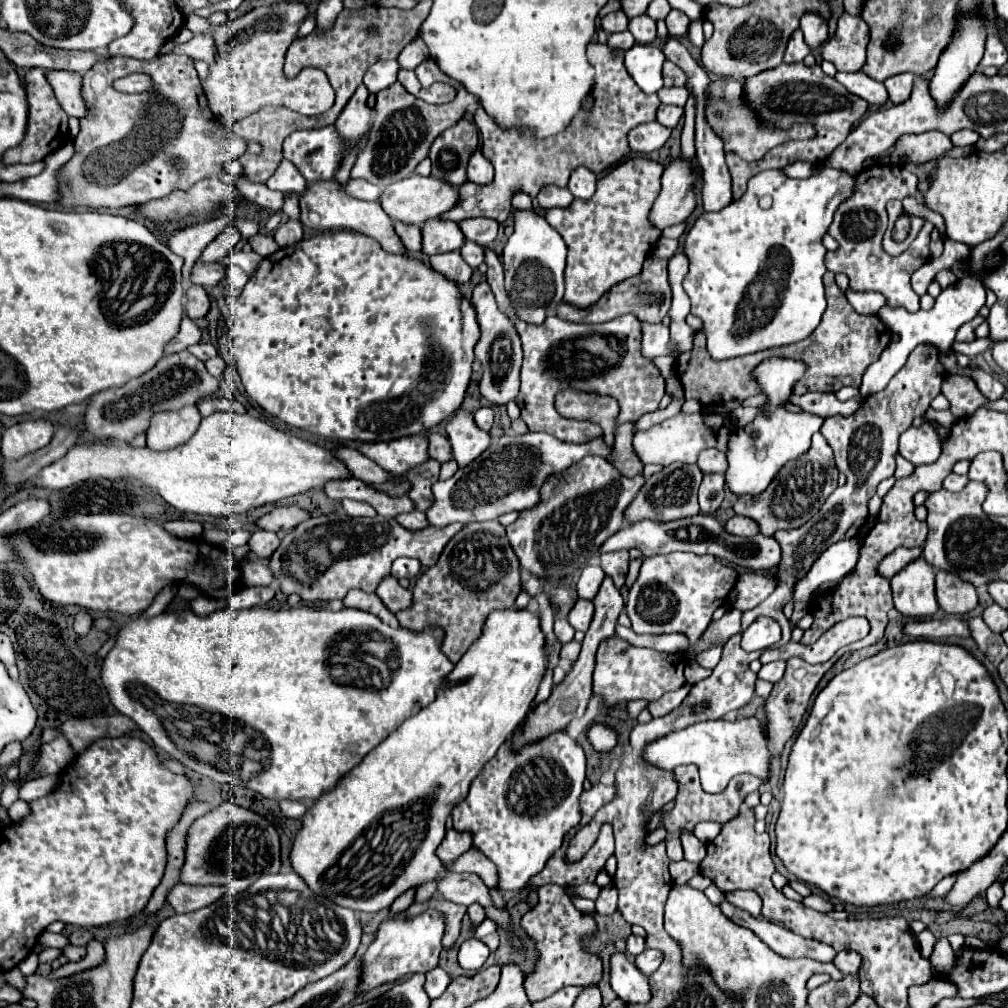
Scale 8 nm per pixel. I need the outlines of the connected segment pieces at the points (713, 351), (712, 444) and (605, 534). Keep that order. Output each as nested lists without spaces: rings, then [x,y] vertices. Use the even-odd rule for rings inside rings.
[[[823,168],[807,180],[789,178],[783,170],[763,170],[749,180],[739,200],[733,200],[719,212],[705,212],[697,218],[685,236],[683,254],[689,260],[689,272],[683,278],[683,288],[691,298],[691,314],[703,322],[701,332],[707,338],[707,352],[713,360],[727,360],[799,342],[817,328],[825,312],[823,274],[827,270],[823,264],[827,250],[821,244],[821,236],[827,232],[833,212],[851,194],[853,186],[855,176],[835,168]],[[761,196],[771,196],[773,202],[769,208],[757,204]],[[775,246],[789,254],[791,266],[773,318],[769,322],[737,320],[747,286],[763,270],[763,262]],[[743,252],[745,260],[749,260],[749,272],[743,272]]]
[[[677,414],[673,418],[663,420],[661,424],[655,424],[653,428],[645,432],[637,432],[633,436],[633,450],[639,454],[643,464],[673,464],[673,462],[685,462],[693,464],[697,462],[697,456],[705,448],[719,448],[721,452],[727,452],[727,438],[735,430],[729,418],[713,416],[713,414]]]
[[[585,456],[571,468],[547,476],[539,490],[539,504],[519,512],[519,518],[507,526],[507,540],[519,558],[521,570],[549,580],[549,602],[557,614],[567,616],[575,604],[573,588],[565,586],[563,580],[581,570],[587,560],[599,552],[599,544],[623,528],[623,512],[643,482],[641,474],[635,478],[621,476],[601,456]]]

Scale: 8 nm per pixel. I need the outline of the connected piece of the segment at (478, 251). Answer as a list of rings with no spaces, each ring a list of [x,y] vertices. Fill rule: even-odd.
[[[465,240],[463,248],[461,248],[461,256],[471,268],[477,268],[483,264],[483,248],[479,244],[475,244],[473,240]]]

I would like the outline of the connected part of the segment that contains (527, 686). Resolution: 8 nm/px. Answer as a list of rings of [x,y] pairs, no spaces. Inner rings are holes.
[[[509,608],[495,610],[487,616],[481,638],[455,664],[451,676],[447,676],[453,686],[439,688],[435,702],[405,720],[385,742],[371,750],[355,770],[347,772],[333,790],[323,792],[301,818],[301,828],[289,850],[289,862],[311,892],[355,912],[379,912],[389,908],[403,892],[435,882],[437,894],[443,898],[463,906],[479,902],[487,918],[499,926],[509,926],[509,914],[493,906],[489,888],[481,878],[477,874],[451,872],[453,862],[441,862],[435,850],[445,836],[445,820],[451,808],[459,800],[465,800],[475,776],[479,776],[483,766],[531,710],[545,672],[543,646],[545,640],[535,614]]]

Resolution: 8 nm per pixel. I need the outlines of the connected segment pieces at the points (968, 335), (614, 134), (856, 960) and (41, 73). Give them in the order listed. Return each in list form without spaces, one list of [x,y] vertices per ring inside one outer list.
[[[977,314],[973,320],[969,320],[965,326],[961,326],[959,332],[957,332],[957,340],[959,340],[959,342],[971,342],[971,340],[975,340],[973,330],[975,330],[975,326],[979,326],[983,320],[985,320],[985,318],[981,318],[981,316]]]
[[[591,42],[587,46],[589,62],[595,68],[595,86],[591,90],[595,104],[589,112],[581,110],[577,118],[559,134],[545,138],[545,140],[531,140],[519,136],[519,132],[503,130],[499,128],[485,112],[483,108],[477,108],[475,112],[475,124],[481,132],[481,152],[483,156],[493,164],[495,168],[495,180],[487,186],[479,184],[463,184],[459,188],[459,200],[457,206],[439,216],[441,220],[453,220],[461,222],[465,218],[485,216],[493,218],[497,222],[505,222],[511,216],[511,200],[517,192],[525,192],[531,198],[537,196],[537,192],[543,186],[559,186],[565,188],[569,182],[569,176],[575,168],[585,166],[595,174],[603,174],[609,166],[621,162],[625,156],[631,154],[627,134],[631,128],[653,122],[657,108],[661,100],[657,94],[645,94],[631,74],[623,66],[623,52],[611,54],[607,44]]]
[[[841,950],[837,952],[833,964],[841,970],[841,974],[855,974],[861,966],[861,956],[853,950]]]
[[[31,68],[25,74],[25,88],[27,88],[27,100],[29,100],[29,124],[27,124],[25,140],[17,148],[11,148],[3,156],[5,164],[31,164],[31,162],[43,160],[45,156],[49,156],[51,152],[61,148],[69,138],[69,128],[67,128],[69,116],[59,106],[53,90],[45,78],[45,70],[43,68]]]

